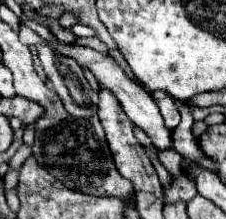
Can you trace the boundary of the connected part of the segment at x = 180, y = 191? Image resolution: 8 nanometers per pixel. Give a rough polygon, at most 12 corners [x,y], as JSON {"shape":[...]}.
{"shape":[[186,174],[164,188],[166,202],[190,202],[194,180]]}

